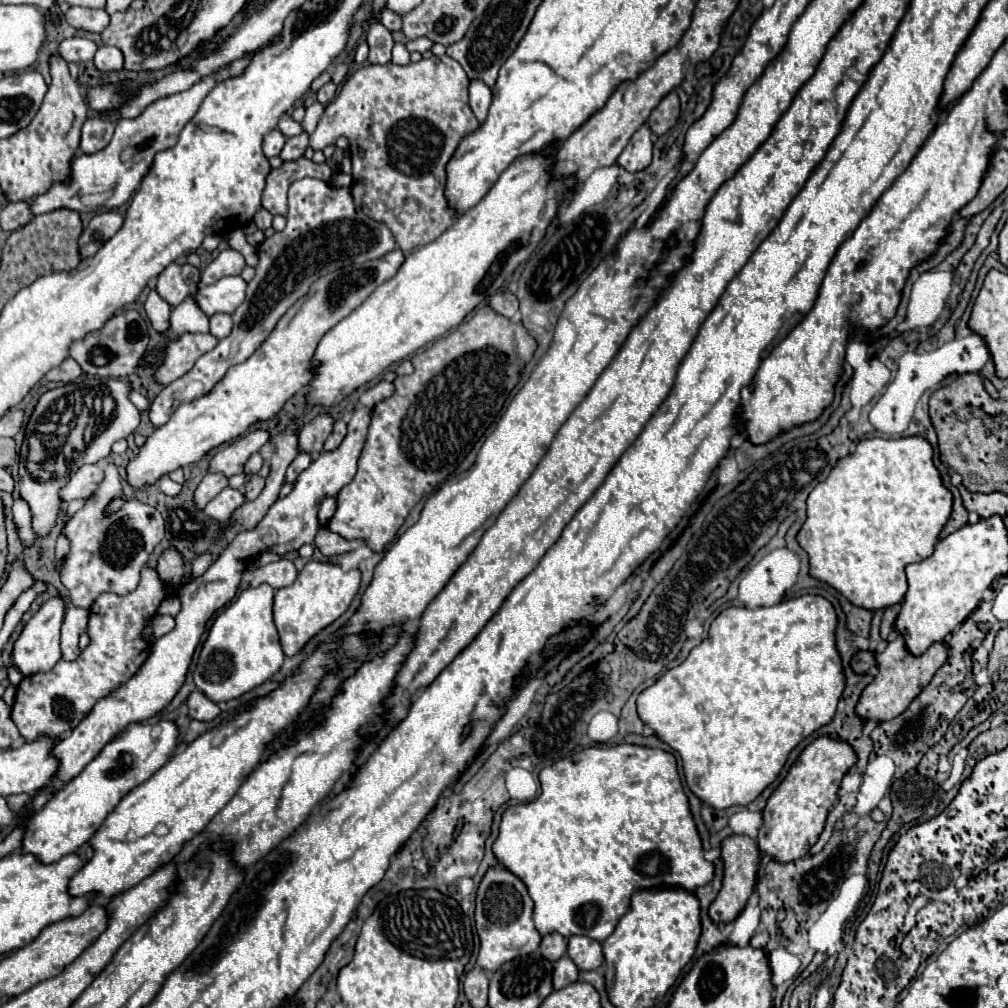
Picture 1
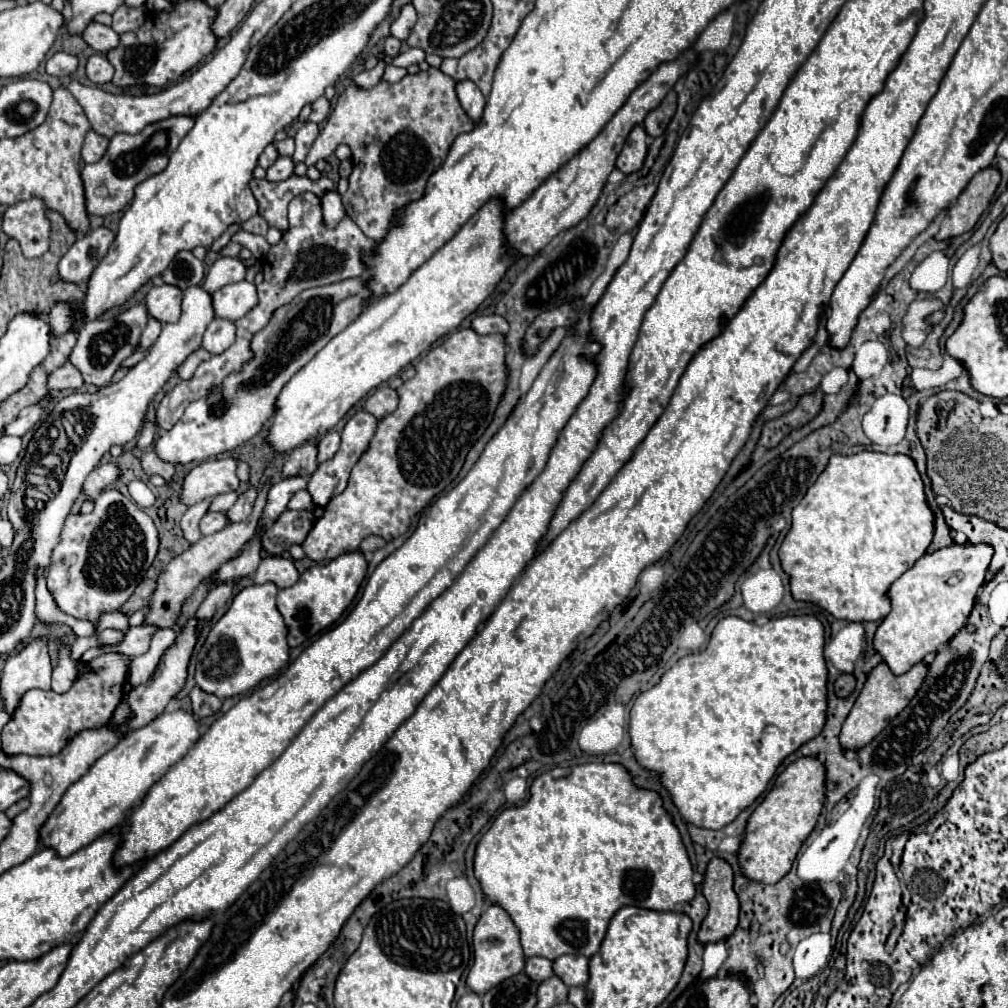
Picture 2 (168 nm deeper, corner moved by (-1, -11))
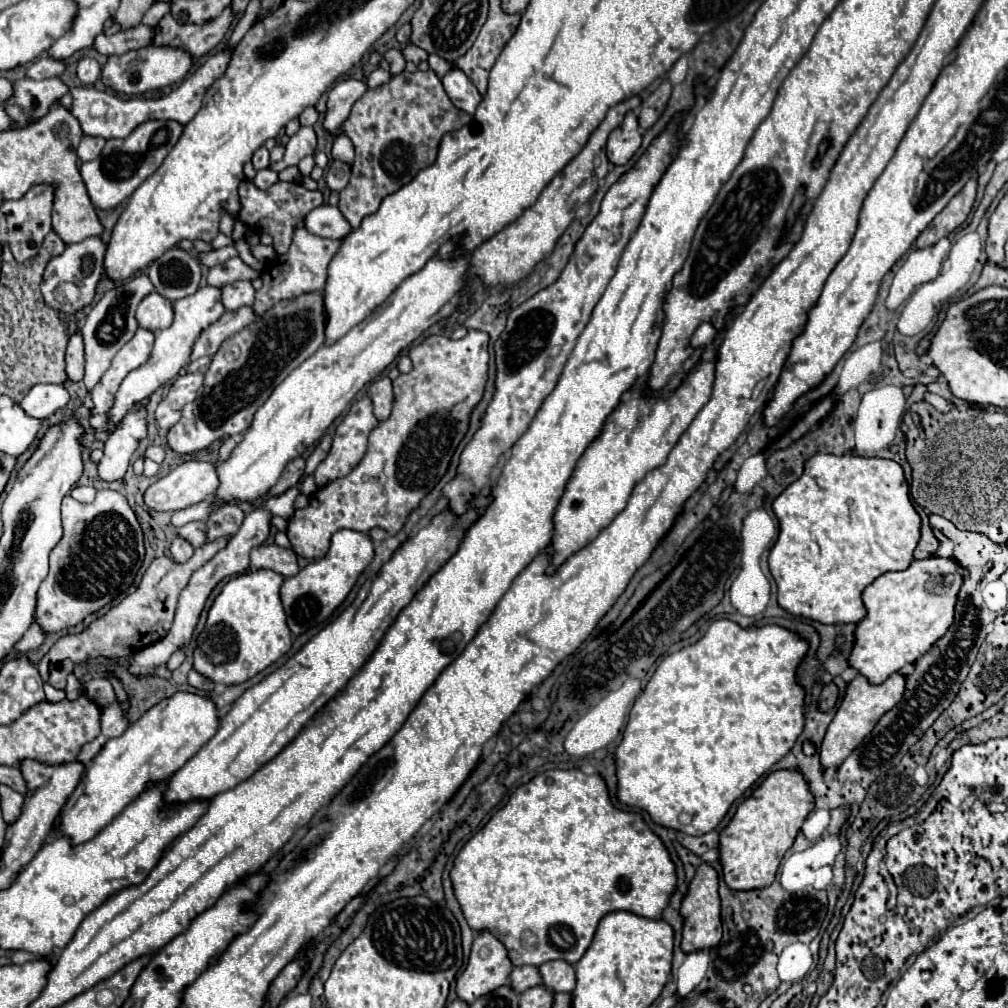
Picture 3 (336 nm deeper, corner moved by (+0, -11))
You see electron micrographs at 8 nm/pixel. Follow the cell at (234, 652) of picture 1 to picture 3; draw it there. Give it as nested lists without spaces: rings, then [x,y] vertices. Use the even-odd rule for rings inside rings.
[[[256,570],[256,572],[246,572],[238,578],[232,578],[220,592],[220,596],[214,600],[210,612],[208,612],[208,622],[204,630],[200,632],[196,640],[196,650],[194,650],[194,670],[202,674],[204,678],[210,678],[212,682],[218,684],[242,684],[250,678],[254,678],[258,672],[274,664],[280,656],[284,656],[290,646],[292,646],[292,634],[286,624],[286,614],[280,602],[280,586],[284,578],[272,570]]]

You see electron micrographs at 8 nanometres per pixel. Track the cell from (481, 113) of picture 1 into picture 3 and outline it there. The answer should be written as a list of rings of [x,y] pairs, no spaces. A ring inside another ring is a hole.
[[[454,68],[452,72],[448,72],[444,78],[442,78],[442,84],[444,84],[444,90],[446,94],[450,96],[452,104],[468,114],[474,114],[482,96],[480,92],[476,90],[476,86],[472,84],[472,80],[458,68]]]

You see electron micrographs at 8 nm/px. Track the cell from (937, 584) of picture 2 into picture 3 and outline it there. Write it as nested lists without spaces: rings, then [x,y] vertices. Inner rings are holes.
[[[938,556],[914,560],[902,572],[888,572],[876,578],[862,594],[868,614],[856,628],[856,644],[848,658],[850,666],[872,684],[882,684],[906,664],[914,664],[954,624],[962,582],[962,568],[956,560]]]

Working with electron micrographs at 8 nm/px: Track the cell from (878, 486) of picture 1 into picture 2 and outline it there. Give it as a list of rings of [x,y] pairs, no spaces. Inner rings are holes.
[[[869,450],[851,456],[833,454],[817,482],[809,486],[805,498],[793,508],[791,530],[779,548],[779,560],[789,576],[795,600],[817,604],[847,622],[883,620],[891,610],[887,588],[925,554],[933,540],[933,530],[933,512],[925,502],[921,476],[909,456]]]

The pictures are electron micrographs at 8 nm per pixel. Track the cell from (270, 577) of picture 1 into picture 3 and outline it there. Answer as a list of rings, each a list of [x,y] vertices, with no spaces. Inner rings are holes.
[[[276,544],[254,548],[250,558],[252,558],[252,564],[250,564],[252,570],[264,570],[266,568],[266,570],[278,572],[284,578],[296,576],[300,572],[296,554],[292,550],[288,550],[288,548],[276,546]]]

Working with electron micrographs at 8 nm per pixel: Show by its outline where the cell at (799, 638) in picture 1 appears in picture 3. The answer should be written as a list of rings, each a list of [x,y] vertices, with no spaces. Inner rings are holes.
[[[720,618],[714,620],[708,628],[708,632],[702,636],[702,640],[698,640],[692,646],[686,646],[674,654],[668,654],[660,666],[656,668],[654,676],[650,678],[650,682],[646,684],[646,688],[642,690],[642,694],[636,698],[632,710],[630,710],[630,720],[628,726],[624,730],[624,738],[620,742],[620,746],[616,748],[616,766],[618,766],[618,798],[620,802],[634,806],[634,808],[642,808],[646,810],[652,820],[656,824],[662,824],[666,828],[674,828],[674,830],[682,830],[686,834],[692,836],[702,836],[706,832],[712,832],[722,818],[726,816],[728,808],[732,806],[732,802],[736,802],[752,784],[758,782],[760,776],[764,776],[778,760],[782,760],[794,746],[796,738],[802,734],[804,730],[804,688],[798,684],[796,680],[796,670],[800,666],[800,662],[806,658],[808,654],[808,640],[802,638],[798,632],[786,630],[778,624],[768,624],[762,628],[740,628],[736,622],[728,620],[728,618]],[[682,812],[688,812],[692,816],[692,824],[684,826],[678,822],[678,816]]]

